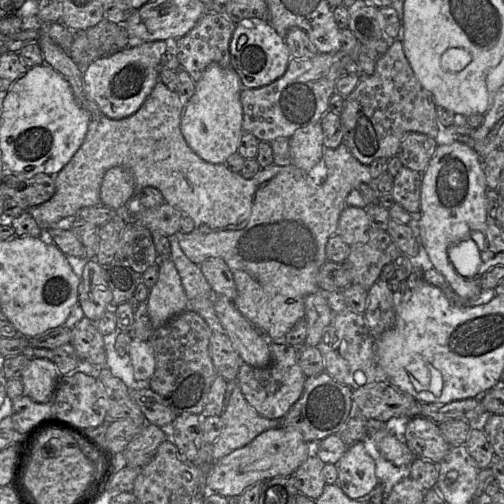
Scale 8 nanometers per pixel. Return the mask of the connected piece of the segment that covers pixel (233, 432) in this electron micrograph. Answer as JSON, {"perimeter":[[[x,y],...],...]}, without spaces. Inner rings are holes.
{"perimeter":[[[237,381],[220,420],[221,433],[210,445],[213,462],[244,447],[262,432],[282,425],[282,419],[261,416],[246,401]]]}

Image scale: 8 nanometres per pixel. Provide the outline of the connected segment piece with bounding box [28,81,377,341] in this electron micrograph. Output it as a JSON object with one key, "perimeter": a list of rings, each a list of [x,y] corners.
{"perimeter":[[[161,81],[156,83],[134,114],[121,119],[105,116],[93,101],[85,105],[80,97],[76,100],[91,117],[85,139],[68,164],[55,175],[54,195],[37,208],[29,208],[28,212],[45,231],[60,220],[75,218],[84,207],[102,205],[100,187],[105,172],[115,166],[126,167],[135,179],[135,195],[143,188],[153,186],[162,193],[166,203],[192,218],[194,230],[191,233],[176,233],[181,249],[197,265],[211,257],[219,257],[226,262],[237,287],[235,306],[270,341],[283,339],[290,328],[304,318],[305,298],[322,292],[316,277],[327,261],[326,244],[337,233],[340,214],[346,207],[350,191],[366,183],[376,192],[377,201],[377,180],[372,179],[368,165],[359,162],[343,142],[335,149],[325,148],[323,161],[327,177],[321,185],[292,163],[288,166],[272,164],[253,178],[245,179],[240,173],[231,172],[223,163],[204,161],[188,146],[180,127],[186,103],[178,92],[169,90]]]}

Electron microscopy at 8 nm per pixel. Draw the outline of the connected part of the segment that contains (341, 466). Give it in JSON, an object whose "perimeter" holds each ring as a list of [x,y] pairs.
{"perimeter":[[[363,441],[349,446],[336,466],[337,485],[352,500],[367,496],[378,483],[375,461],[367,453]]]}

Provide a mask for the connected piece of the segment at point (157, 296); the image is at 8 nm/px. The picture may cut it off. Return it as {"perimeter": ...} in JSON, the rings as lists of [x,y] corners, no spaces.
{"perimeter":[[[159,259],[158,263],[158,280],[146,301],[154,329],[189,309],[188,297],[172,259]]]}

